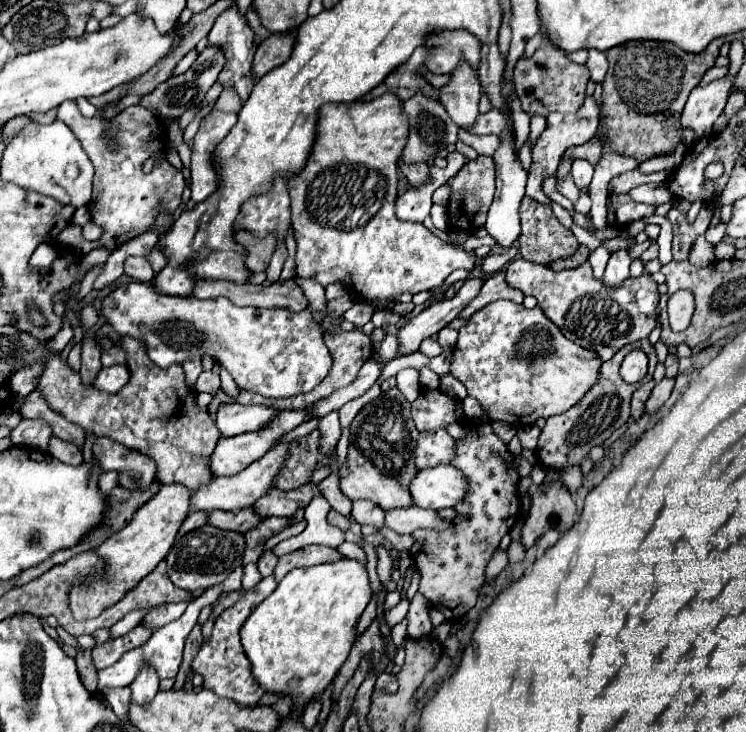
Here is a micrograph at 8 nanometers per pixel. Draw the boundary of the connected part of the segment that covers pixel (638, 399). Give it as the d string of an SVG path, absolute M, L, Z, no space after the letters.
M654 380L644 382L644 384L632 394L632 416L634 416L634 418L640 418L640 416L642 416L644 404L646 404L646 400L648 400L648 396L650 396L650 392L652 392L654 386L656 386Z

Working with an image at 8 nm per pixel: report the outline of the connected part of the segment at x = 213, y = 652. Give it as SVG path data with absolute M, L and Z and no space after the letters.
M274 576L264 578L256 588L246 590L244 596L230 608L226 608L214 622L214 630L212 636L208 640L202 642L198 654L192 660L192 670L196 674L204 676L204 688L212 690L214 694L222 696L222 698L232 698L236 700L240 706L256 706L258 700L262 698L264 690L260 690L260 686L256 686L256 680L252 678L252 670L250 670L250 662L248 656L244 654L242 642L240 642L240 626L246 622L248 614L264 600L268 598L272 592L276 590L276 580Z

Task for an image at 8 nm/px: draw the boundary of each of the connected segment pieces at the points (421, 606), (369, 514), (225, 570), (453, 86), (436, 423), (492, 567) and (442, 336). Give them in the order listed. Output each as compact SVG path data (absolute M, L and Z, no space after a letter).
M416 594L410 602L410 610L406 614L408 620L407 634L410 638L422 638L428 636L432 630L432 624L428 622L428 600L422 594Z
M356 500L356 502L352 502L352 518L354 518L358 524L382 526L382 524L384 524L384 510L382 510L380 506L376 506L374 502Z
M204 524L192 532L188 532L186 536L182 536L172 546L172 550L166 556L168 576L176 586L180 586L188 592L194 592L200 588L206 590L214 584L224 582L234 568L242 566L244 548L246 548L246 544L244 544L244 536L240 532L220 530L220 528L214 528L210 524Z
M460 58L460 66L450 72L450 82L440 88L440 102L446 112L458 126L472 126L476 122L478 102L480 102L480 82L476 68L472 68L464 58Z
M422 390L412 402L412 420L420 432L446 428L456 422L456 400L440 390Z
M496 548L492 560L490 560L488 568L486 568L486 576L496 576L496 574L506 566L506 564L508 564L508 554L506 554L506 550Z
M442 328L442 330L438 332L438 342L440 342L440 346L442 346L446 352L456 346L456 340L458 340L458 330Z

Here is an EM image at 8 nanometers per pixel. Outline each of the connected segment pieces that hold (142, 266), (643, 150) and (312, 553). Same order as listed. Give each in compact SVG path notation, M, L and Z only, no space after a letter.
M136 256L126 258L126 262L124 262L124 274L128 278L136 280L136 282L150 282L152 276L154 276L148 260L146 258L136 258Z
M714 40L704 52L700 54L688 54L680 50L674 44L668 42L626 42L606 52L610 70L606 74L606 80L602 84L602 98L604 98L604 128L608 132L608 144L612 150L624 156L632 156L638 162L644 162L652 156L672 152L678 142L696 142L698 136L692 130L680 130L680 124L676 122L676 114L684 110L684 102L688 100L688 94L694 86L700 84L702 76L708 68L714 66L718 54L720 54L722 40Z
M306 546L302 550L296 550L292 554L280 556L274 576L280 582L290 570L294 568L308 568L308 566L316 566L316 564L324 564L324 562L336 562L342 556L338 554L336 548L328 548L328 546Z

